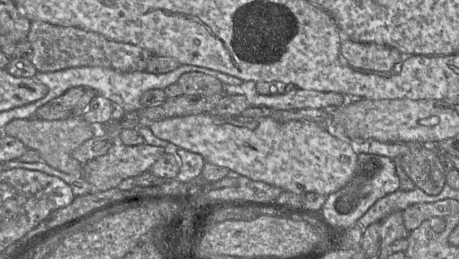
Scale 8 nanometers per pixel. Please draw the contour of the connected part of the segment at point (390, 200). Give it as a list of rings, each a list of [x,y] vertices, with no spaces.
[[[422,189],[404,191],[397,190],[376,201],[358,220],[358,224],[365,230],[375,222],[381,222],[386,216],[395,211],[404,211],[415,203],[432,203],[438,201],[438,195],[428,195]]]

